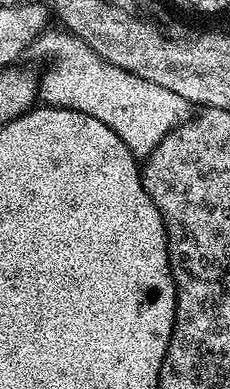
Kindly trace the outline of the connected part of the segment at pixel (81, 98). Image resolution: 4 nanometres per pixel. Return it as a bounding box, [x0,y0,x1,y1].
[34,29,194,157]

